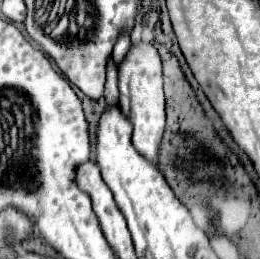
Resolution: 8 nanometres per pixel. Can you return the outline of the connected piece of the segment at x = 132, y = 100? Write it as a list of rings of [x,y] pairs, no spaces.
[[[153,42],[131,44],[129,52],[117,66],[119,72],[119,106],[123,114],[133,122],[133,144],[141,156],[157,164],[157,152],[165,128],[165,96],[163,96],[163,74],[161,58]]]

